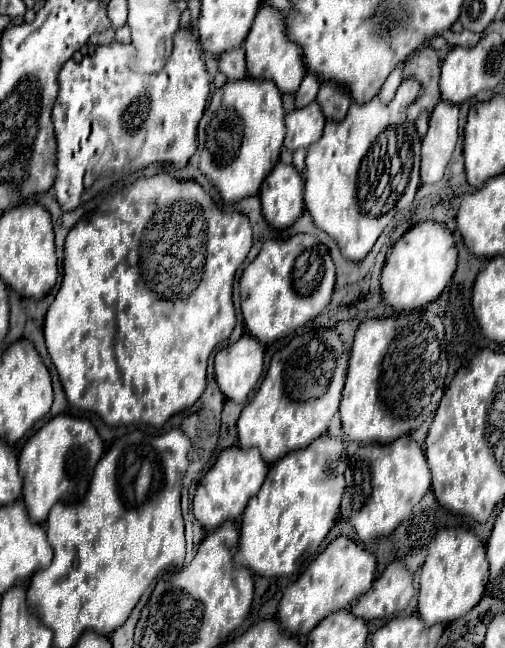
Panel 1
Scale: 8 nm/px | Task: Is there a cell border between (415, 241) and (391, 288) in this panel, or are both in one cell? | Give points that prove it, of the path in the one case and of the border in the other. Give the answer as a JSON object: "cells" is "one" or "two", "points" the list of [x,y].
{"cells":"one","points":[[404,265]]}

